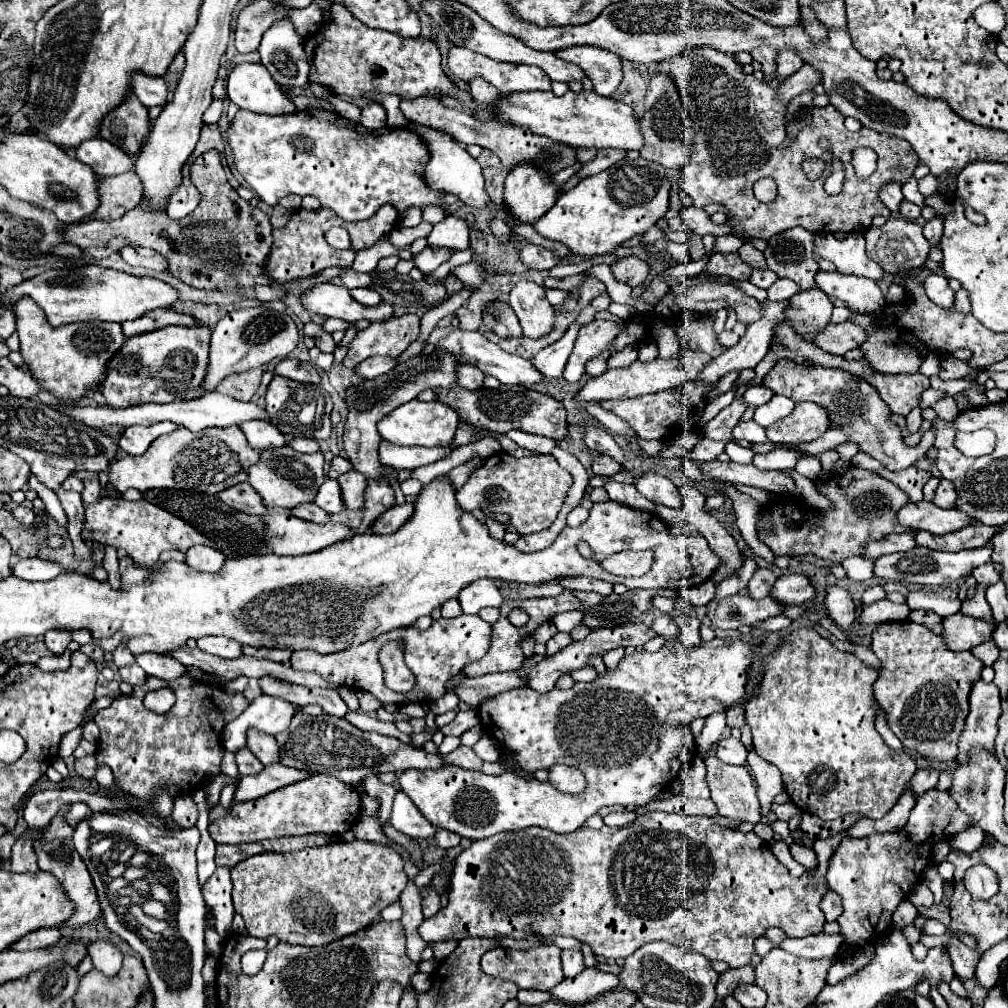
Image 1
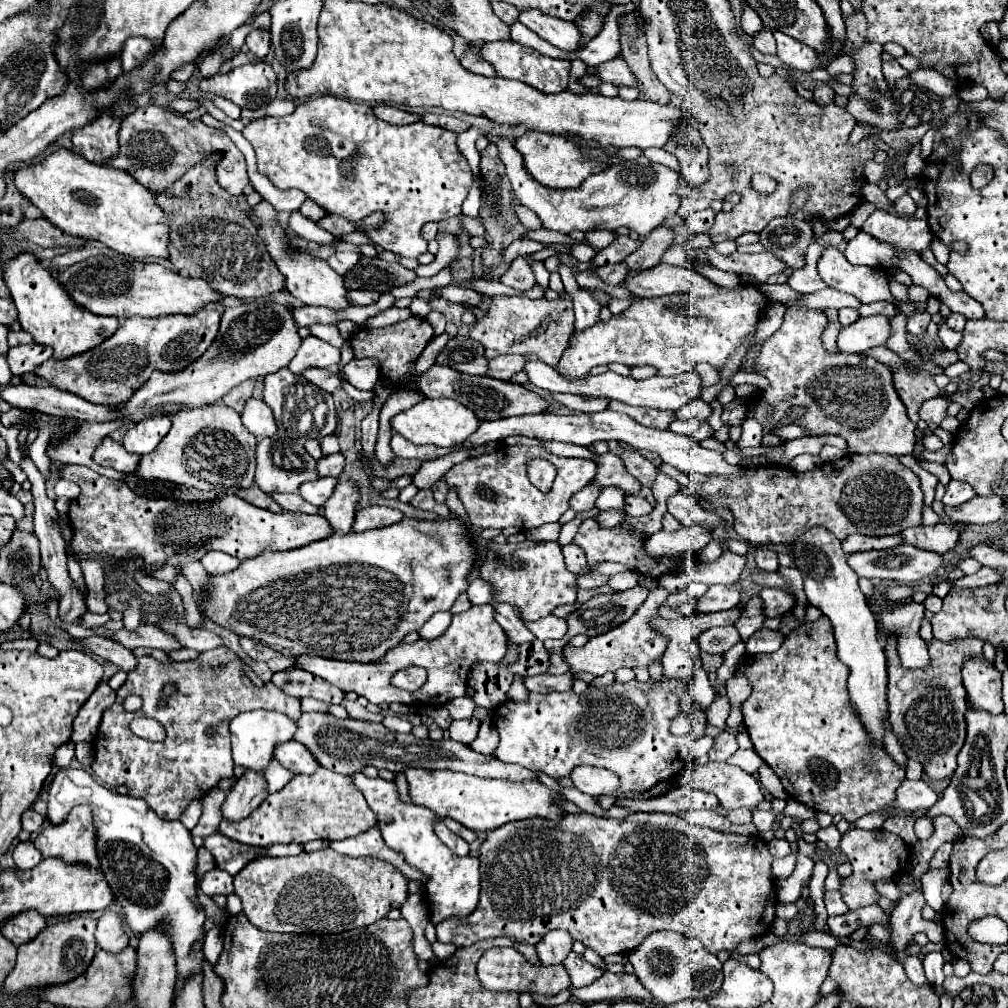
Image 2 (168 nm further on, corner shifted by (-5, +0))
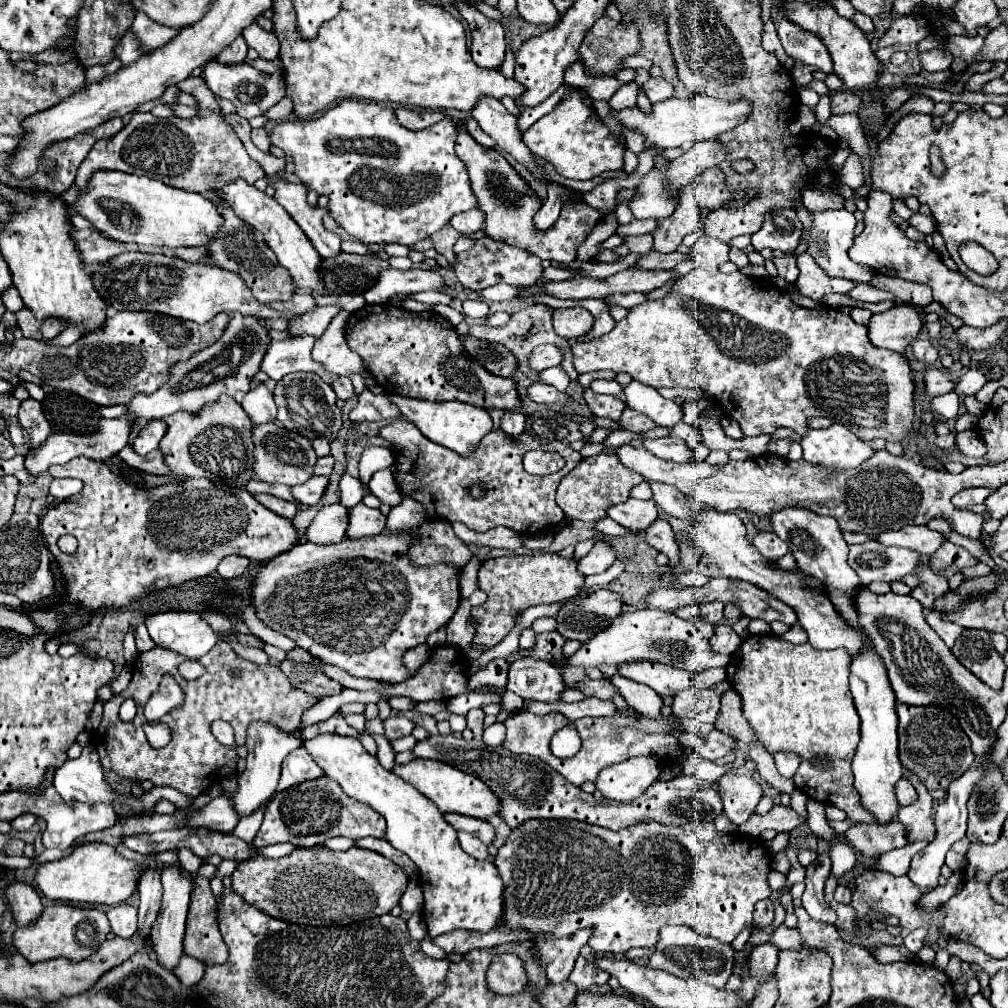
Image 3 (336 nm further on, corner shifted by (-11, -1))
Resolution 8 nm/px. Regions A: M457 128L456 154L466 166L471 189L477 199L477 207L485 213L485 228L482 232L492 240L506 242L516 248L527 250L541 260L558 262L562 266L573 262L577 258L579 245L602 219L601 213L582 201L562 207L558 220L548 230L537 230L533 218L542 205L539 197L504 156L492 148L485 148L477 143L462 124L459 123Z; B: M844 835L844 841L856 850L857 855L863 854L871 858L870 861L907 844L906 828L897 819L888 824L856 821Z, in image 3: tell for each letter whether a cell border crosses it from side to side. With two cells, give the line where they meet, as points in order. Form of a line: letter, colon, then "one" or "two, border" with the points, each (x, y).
A: one
B: one

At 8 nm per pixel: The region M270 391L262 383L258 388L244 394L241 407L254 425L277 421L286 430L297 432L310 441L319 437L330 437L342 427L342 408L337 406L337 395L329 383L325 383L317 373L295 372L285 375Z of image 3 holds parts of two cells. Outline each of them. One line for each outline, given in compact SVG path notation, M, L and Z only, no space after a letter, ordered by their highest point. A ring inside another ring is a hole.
M295 372L285 375L282 380L276 383L272 390L278 410L276 421L283 425L283 428L291 430L291 432L297 432L310 441L319 437L330 437L335 432L339 433L342 427L342 408L337 406L338 398L331 385L325 383L317 373Z
M262 383L258 388L247 391L240 402L254 425L268 424L277 419L278 410L274 396L265 385Z

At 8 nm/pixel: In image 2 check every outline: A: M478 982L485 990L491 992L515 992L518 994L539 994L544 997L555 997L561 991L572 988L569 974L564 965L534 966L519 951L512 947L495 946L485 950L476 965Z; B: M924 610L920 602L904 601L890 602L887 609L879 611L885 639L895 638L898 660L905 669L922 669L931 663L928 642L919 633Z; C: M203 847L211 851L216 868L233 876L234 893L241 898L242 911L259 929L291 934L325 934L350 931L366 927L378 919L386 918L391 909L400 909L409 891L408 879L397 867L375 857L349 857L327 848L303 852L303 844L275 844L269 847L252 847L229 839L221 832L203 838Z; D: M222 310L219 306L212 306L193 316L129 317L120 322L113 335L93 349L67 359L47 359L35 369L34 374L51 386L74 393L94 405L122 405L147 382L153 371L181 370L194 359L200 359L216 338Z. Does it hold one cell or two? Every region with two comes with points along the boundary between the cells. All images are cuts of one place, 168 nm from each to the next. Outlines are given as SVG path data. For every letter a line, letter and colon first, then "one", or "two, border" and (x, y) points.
A: one
B: one
C: two, border (304, 852), (296, 855), (263, 855), (254, 858), (247, 862), (233, 876)
D: one

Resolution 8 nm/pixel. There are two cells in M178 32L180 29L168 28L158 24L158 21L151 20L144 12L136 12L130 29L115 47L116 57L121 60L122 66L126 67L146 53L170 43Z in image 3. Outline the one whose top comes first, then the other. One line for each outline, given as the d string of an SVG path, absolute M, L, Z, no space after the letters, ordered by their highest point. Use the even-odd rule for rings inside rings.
M136 12L130 30L135 41L138 41L139 49L145 53L170 43L171 39L175 38L175 34L180 32L180 29L168 28L166 25L158 24L158 21L151 20L151 17L145 15L144 12Z
M130 29L127 30L127 33L123 35L123 38L115 47L115 54L123 63L123 67L135 63L141 56L146 55L145 52L142 52L142 49L139 49L138 41L135 41L135 37Z

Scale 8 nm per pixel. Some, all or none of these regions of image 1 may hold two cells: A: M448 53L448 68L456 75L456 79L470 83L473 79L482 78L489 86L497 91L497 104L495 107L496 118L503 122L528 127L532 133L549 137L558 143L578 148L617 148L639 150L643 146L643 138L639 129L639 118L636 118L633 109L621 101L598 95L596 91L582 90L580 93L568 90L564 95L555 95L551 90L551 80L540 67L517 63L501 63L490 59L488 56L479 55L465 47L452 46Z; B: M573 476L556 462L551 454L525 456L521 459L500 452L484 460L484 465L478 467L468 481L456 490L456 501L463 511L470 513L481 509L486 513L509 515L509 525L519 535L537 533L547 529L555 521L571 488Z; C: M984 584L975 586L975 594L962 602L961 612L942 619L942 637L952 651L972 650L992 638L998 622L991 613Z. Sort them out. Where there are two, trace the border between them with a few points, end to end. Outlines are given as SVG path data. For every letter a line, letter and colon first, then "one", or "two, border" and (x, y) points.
A: two, border (550, 90), (521, 91), (500, 97)
B: one
C: two, border (960, 612), (966, 616), (985, 621), (993, 629)

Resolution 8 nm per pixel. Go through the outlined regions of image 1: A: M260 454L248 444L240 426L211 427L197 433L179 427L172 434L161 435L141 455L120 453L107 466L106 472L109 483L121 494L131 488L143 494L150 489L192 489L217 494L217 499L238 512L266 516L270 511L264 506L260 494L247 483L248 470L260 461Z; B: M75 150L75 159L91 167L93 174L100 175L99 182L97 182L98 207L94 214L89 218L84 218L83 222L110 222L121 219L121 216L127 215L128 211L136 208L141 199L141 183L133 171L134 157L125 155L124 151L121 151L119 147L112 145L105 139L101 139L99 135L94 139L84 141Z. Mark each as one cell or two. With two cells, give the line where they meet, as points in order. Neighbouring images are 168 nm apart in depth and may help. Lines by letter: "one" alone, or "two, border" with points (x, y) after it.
A: two, border (246, 481), (231, 484), (216, 493)
B: two, border (132, 170), (125, 173), (104, 174), (100, 176)

